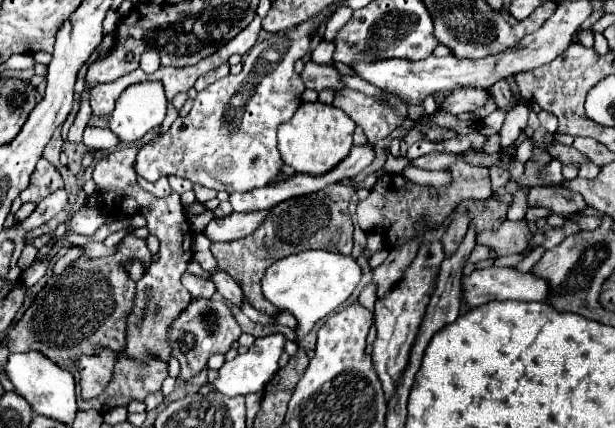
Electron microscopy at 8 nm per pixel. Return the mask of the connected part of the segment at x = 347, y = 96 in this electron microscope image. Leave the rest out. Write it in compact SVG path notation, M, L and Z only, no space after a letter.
M351 88L335 92L333 106L343 110L357 126L361 126L371 144L385 140L407 118L405 102L397 102L397 98L393 98L393 108L383 106Z

